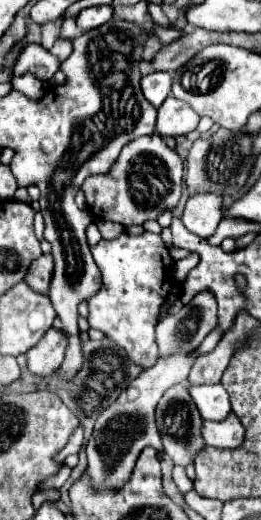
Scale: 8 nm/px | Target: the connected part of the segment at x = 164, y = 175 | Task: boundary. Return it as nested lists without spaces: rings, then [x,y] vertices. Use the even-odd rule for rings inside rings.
[[[153,133],[133,139],[123,147],[115,167],[107,175],[91,175],[83,183],[87,209],[97,219],[115,221],[121,225],[143,225],[147,219],[157,219],[165,209],[173,209],[181,197],[183,161],[165,145],[165,141]]]

